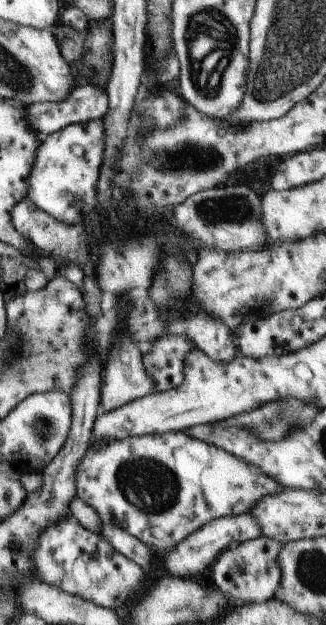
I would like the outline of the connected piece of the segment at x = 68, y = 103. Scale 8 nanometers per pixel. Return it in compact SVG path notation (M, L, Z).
M89 83L72 88L62 101L41 101L26 106L26 119L38 142L71 123L101 119L108 109L103 87Z

